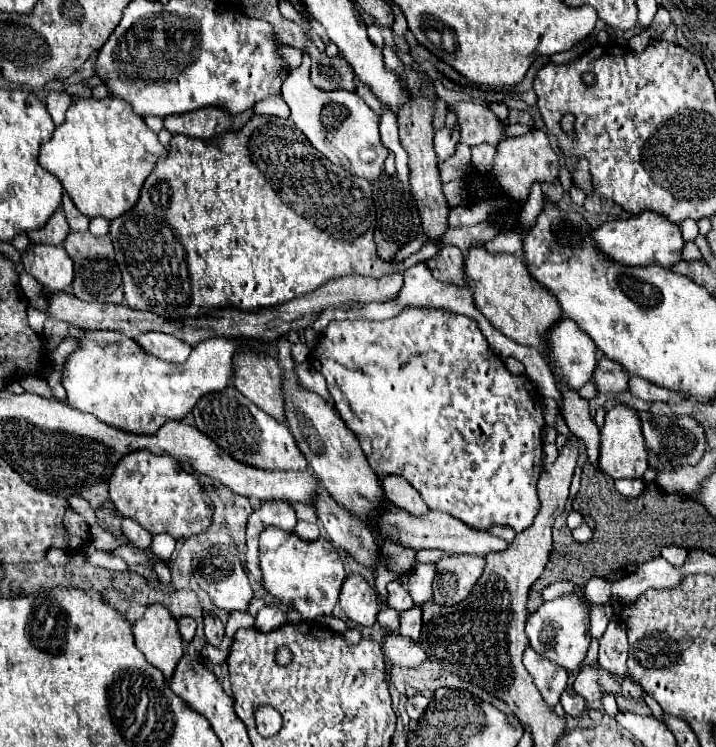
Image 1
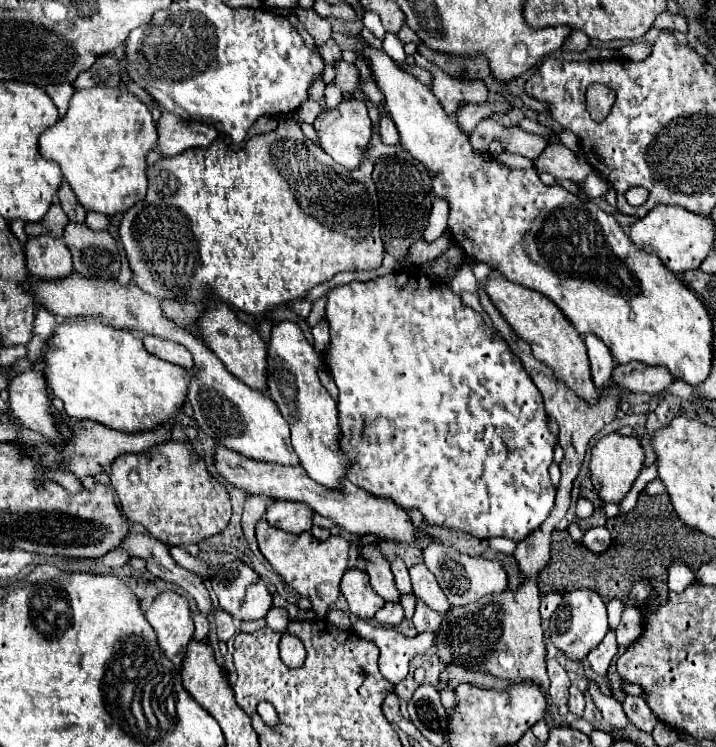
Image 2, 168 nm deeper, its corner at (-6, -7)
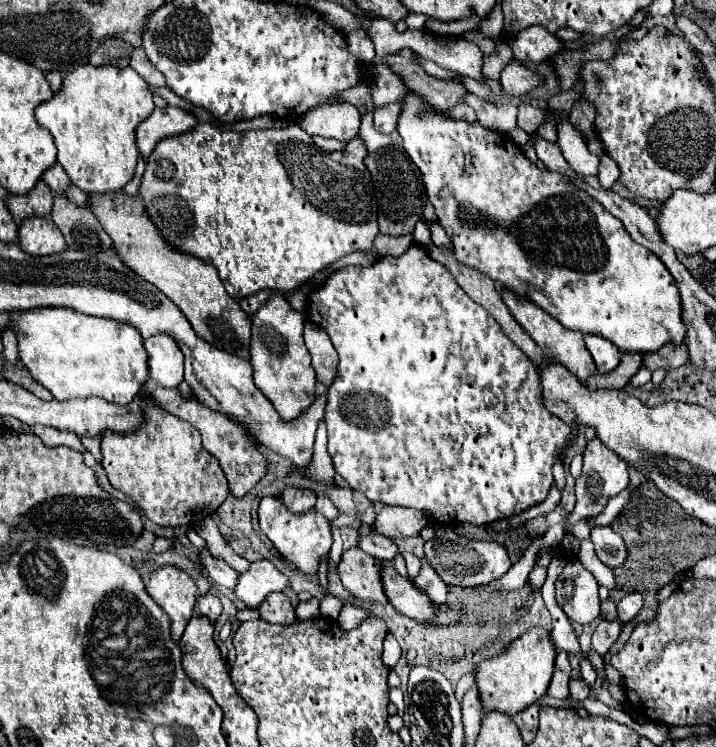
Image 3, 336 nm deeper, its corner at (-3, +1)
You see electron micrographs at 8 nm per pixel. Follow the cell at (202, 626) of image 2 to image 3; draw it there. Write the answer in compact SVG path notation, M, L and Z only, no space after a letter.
M205 594L205 596L201 596L201 598L197 600L195 612L201 614L201 616L205 616L205 618L209 618L211 622L215 622L215 620L219 618L219 614L221 614L221 602L219 602L219 598L213 596L213 594Z

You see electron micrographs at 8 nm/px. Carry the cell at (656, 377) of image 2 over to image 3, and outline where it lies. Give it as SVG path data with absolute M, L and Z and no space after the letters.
M665 344L665 348L659 348L657 352L647 352L643 354L643 368L655 372L659 368L663 368L665 372L675 370L679 366L683 366L687 362L689 354L687 354L687 346L675 346L675 344Z

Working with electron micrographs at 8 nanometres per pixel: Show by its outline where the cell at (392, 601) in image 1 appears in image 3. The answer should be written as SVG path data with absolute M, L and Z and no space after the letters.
M379 534L361 536L359 538L359 548L363 552L367 552L369 556L375 556L377 560L383 560L383 562L393 562L395 556L399 554L397 544L389 538L385 538L385 536L379 536Z

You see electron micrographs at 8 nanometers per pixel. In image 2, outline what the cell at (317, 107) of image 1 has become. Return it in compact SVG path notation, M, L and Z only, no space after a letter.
M350 100L350 102L340 102L332 110L324 110L316 120L314 128L320 136L322 148L326 154L330 154L338 164L346 168L358 168L360 160L364 160L364 148L368 146L370 140L370 116L366 110L366 104L362 100Z

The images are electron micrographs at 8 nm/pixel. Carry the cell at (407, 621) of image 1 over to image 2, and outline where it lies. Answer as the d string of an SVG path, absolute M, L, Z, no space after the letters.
M424 600L416 602L416 614L414 614L414 626L418 628L418 632L426 632L428 628L438 628L444 620L444 614L428 608L428 604L424 604Z

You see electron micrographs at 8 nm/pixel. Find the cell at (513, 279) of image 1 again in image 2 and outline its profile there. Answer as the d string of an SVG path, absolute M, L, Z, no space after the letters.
M496 276L486 282L486 292L494 300L496 308L502 312L506 322L516 330L522 340L526 340L532 346L532 354L542 360L544 364L550 364L554 370L556 378L562 380L568 388L576 390L578 396L586 398L590 404L596 402L598 390L592 384L592 374L590 374L590 362L586 354L586 344L582 336L568 324L564 314L552 304L552 300L544 298L540 292L528 290L524 286L516 286L508 282L504 276Z

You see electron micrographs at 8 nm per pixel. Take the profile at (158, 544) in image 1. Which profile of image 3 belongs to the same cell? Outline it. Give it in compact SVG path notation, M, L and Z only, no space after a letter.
M207 548L199 550L199 562L201 562L201 566L205 568L207 576L209 576L217 586L223 586L223 588L233 588L233 586L235 586L239 574L237 574L231 566L227 566L223 560L213 558L213 556L207 552Z

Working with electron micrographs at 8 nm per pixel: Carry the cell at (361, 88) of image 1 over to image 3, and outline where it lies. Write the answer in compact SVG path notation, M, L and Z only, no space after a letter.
M399 102L385 104L385 106L377 108L375 110L375 130L379 134L395 134L399 112L401 112L401 104Z

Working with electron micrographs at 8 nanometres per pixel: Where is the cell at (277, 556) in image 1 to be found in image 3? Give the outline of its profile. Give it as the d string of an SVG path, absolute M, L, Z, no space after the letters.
M269 496L259 502L259 526L285 560L289 560L305 576L317 576L319 564L329 554L333 544L331 524L323 514L315 510L305 514L291 514L277 496Z

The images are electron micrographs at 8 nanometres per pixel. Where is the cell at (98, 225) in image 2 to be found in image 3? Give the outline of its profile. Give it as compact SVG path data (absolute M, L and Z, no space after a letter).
M71 186L69 192L65 194L73 204L79 204L79 206L89 206L89 194L87 192L81 192L77 186Z

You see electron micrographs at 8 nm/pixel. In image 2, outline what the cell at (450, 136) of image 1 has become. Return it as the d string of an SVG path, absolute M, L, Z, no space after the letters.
M500 100L500 102L482 102L482 104L468 104L464 108L458 110L458 126L470 134L472 128L484 120L484 118L490 118L494 114L506 114L512 110L512 104L506 102L506 100Z

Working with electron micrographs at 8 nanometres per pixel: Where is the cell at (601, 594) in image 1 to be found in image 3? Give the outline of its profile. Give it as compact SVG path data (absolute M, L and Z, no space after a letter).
M569 562L555 582L557 604L571 622L579 626L591 624L599 618L601 602L597 588L599 584L589 570L585 570L579 562Z

